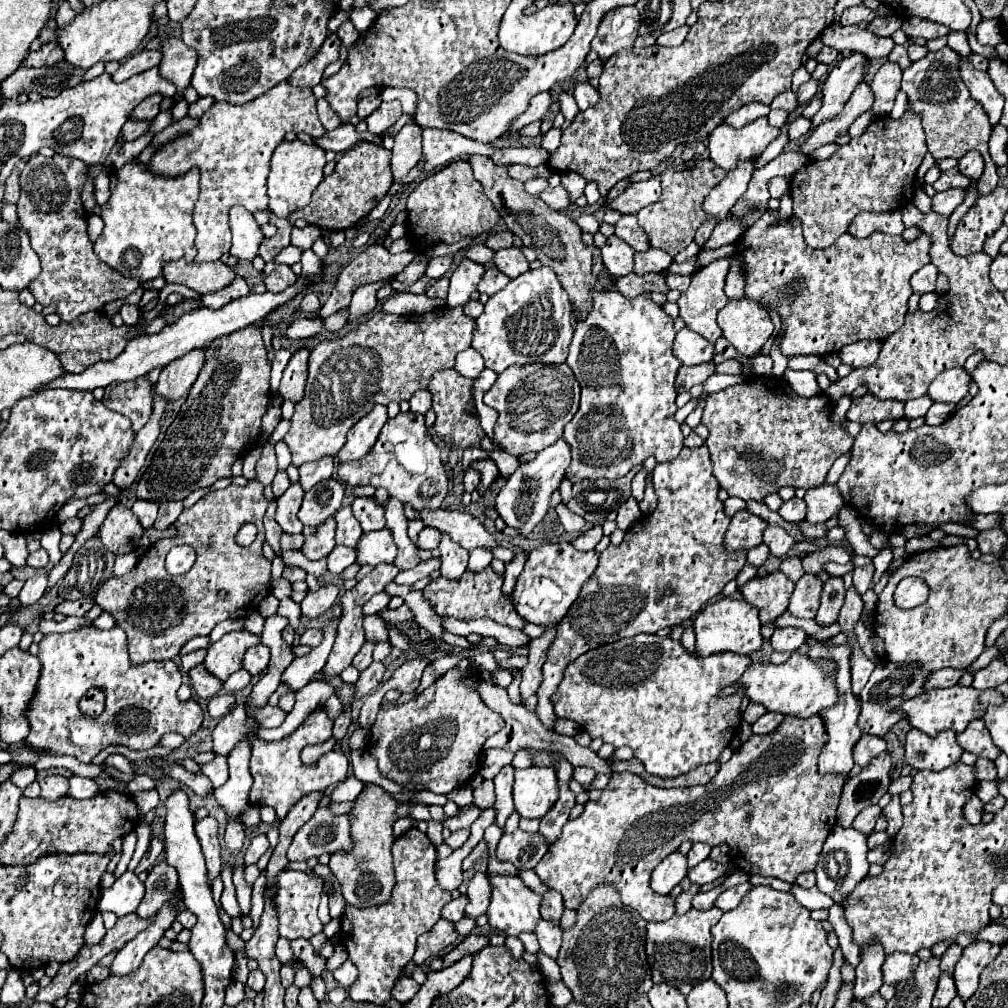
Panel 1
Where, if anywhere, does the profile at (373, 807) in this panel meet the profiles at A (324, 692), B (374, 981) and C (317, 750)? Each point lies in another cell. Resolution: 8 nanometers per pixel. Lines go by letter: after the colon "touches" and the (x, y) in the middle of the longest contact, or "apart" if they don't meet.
A: apart
B: touches (391, 892)
C: apart

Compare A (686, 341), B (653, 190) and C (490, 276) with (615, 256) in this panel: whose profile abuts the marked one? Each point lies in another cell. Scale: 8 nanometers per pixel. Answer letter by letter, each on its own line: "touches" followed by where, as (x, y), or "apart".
A: apart
B: apart
C: apart

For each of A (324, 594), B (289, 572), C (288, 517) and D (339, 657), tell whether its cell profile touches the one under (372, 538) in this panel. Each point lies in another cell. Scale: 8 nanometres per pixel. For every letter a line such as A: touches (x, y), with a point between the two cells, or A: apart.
A: apart
B: apart
C: apart
D: touches (382, 563)

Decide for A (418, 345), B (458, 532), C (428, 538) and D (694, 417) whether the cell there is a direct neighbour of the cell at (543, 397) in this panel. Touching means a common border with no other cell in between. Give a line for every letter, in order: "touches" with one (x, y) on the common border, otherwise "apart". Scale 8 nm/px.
A: apart
B: apart
C: apart
D: apart

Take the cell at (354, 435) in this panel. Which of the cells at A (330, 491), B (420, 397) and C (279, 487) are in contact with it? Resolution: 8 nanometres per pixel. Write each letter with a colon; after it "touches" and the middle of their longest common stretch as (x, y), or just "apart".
A: apart
B: apart
C: apart

